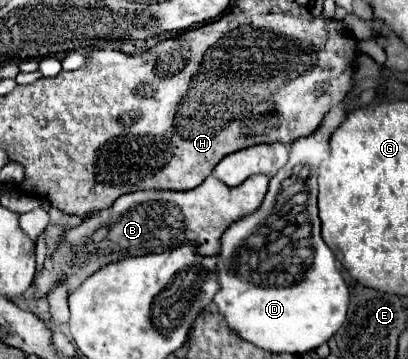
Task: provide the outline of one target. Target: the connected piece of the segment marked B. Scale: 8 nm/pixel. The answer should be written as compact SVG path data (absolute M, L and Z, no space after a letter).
M255 174L247 178L241 186L229 188L217 178L209 176L193 190L185 192L133 192L123 194L117 202L99 214L83 220L81 226L67 230L61 246L55 256L51 256L55 268L45 268L35 276L37 292L35 296L47 294L57 278L65 278L69 282L69 292L73 292L87 276L91 276L101 266L119 260L121 256L129 256L129 252L163 252L173 248L173 244L193 242L199 254L213 256L221 252L221 236L229 224L249 216L261 206L265 192L269 190L269 176Z

